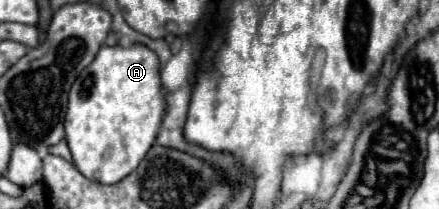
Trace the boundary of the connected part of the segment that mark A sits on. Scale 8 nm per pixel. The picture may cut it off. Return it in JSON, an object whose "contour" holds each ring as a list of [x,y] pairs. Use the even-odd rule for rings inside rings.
{"contour":[[[133,44],[129,48],[101,46],[95,60],[77,76],[69,92],[65,140],[69,144],[73,164],[85,178],[97,184],[115,184],[123,180],[139,166],[147,150],[155,144],[157,128],[161,128],[161,116],[165,116],[165,100],[161,94],[157,54],[141,44]]]}

